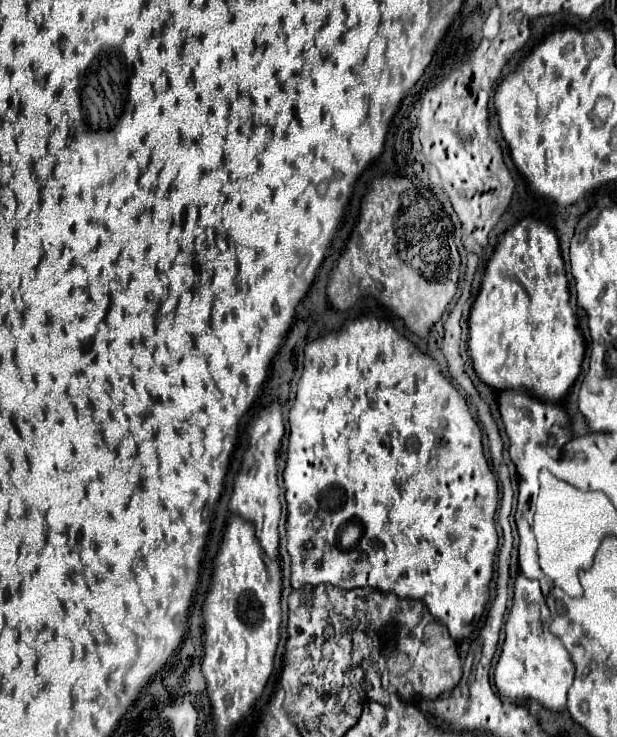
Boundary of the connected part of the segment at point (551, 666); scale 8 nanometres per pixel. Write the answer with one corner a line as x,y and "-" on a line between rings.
516,575
512,587
514,599
504,623
504,645
494,667
494,685
500,695
510,699
534,699
548,709
562,711
566,707
566,693
574,681
574,665
560,639
550,631
550,611
544,595
540,593
538,581

